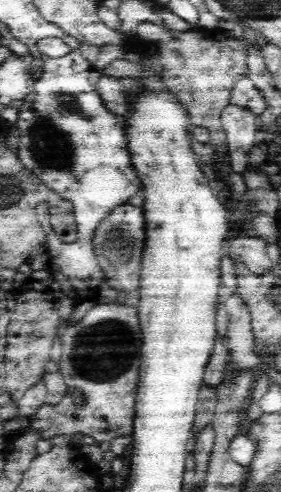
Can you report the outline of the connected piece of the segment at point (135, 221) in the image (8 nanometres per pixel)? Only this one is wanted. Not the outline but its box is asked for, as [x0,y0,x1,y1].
[92,206,144,292]

